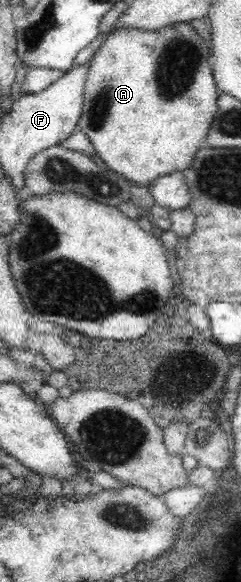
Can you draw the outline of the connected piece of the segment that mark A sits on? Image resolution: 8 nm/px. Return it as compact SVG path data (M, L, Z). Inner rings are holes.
M188 22L180 23L176 27L168 27L162 31L147 33L146 31L116 31L110 38L102 43L102 46L94 53L94 61L90 65L85 81L85 92L83 99L82 117L78 123L78 129L86 135L94 153L116 174L122 176L128 183L149 189L152 182L159 177L173 174L174 172L184 173L194 161L198 150L204 145L204 140L208 137L217 106L217 87L214 85L214 78L211 72L210 47L207 47L191 29Z

